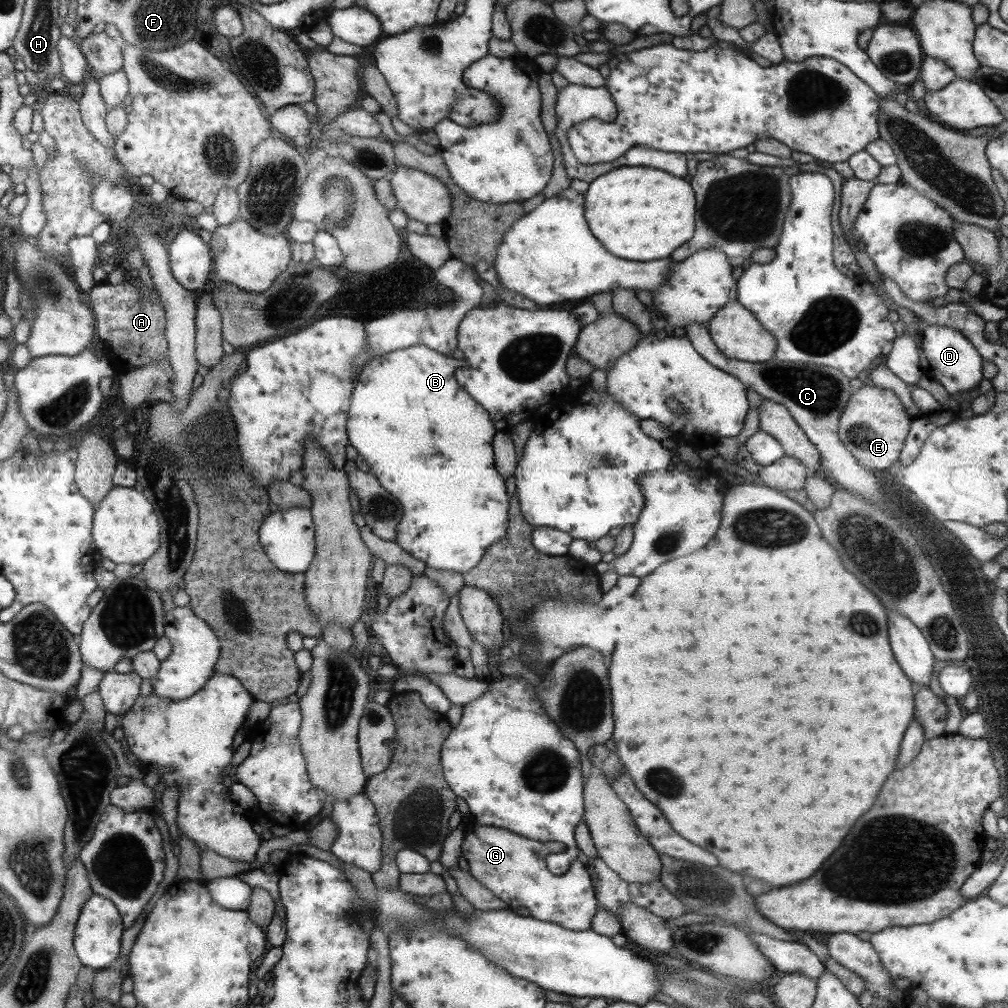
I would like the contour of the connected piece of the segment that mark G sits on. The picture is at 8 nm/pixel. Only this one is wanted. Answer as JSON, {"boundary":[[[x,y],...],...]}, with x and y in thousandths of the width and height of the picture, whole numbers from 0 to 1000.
{"boundary":[[[466,813],[460,817],[462,823],[458,839],[458,849],[466,859],[466,867],[480,880],[509,903],[521,899],[528,911],[538,915],[554,916],[563,923],[585,923],[587,911],[591,909],[593,892],[589,885],[589,873],[583,861],[573,853],[567,855],[566,861],[557,869],[550,868],[544,861],[542,848],[551,839],[548,836],[518,831],[505,823],[494,823],[484,819],[472,818]]]}

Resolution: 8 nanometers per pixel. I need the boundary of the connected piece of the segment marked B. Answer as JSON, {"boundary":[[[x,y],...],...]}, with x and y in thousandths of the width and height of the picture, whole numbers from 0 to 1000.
{"boundary":[[[409,343],[391,349],[385,349],[380,353],[371,355],[362,361],[362,366],[355,372],[355,379],[351,382],[349,402],[346,404],[345,430],[346,440],[350,450],[357,450],[360,456],[367,461],[368,469],[378,478],[378,481],[387,487],[399,500],[399,516],[394,523],[393,540],[397,541],[411,554],[421,557],[425,563],[433,565],[448,565],[462,568],[477,560],[478,553],[484,548],[486,542],[502,533],[505,521],[504,494],[502,494],[502,482],[493,464],[490,464],[489,438],[493,424],[489,416],[476,400],[468,395],[461,384],[453,378],[452,370],[462,364],[462,360],[455,352],[438,352],[435,348],[427,347],[423,343]]]}

